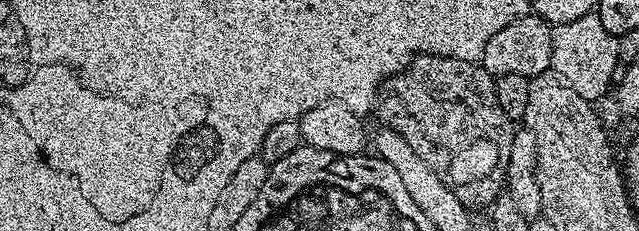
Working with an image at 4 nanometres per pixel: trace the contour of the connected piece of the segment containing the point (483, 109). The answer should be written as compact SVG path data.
M431 53L411 60L410 67L385 82L376 102L376 114L387 129L394 129L410 144L412 151L444 179L444 183L468 207L490 207L504 193L509 156L516 130L515 122L504 115L496 99L495 78L473 60L441 57Z

